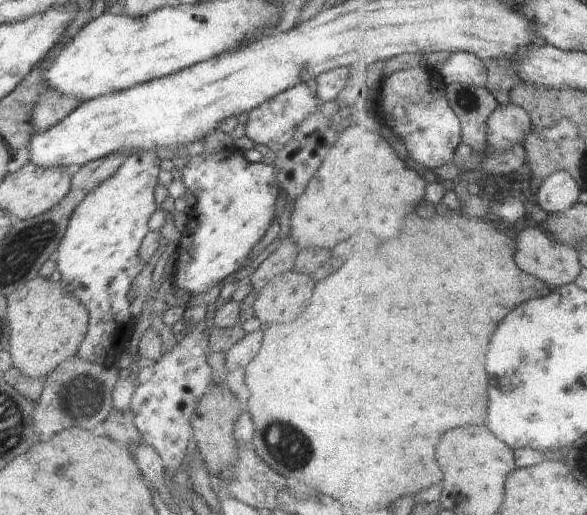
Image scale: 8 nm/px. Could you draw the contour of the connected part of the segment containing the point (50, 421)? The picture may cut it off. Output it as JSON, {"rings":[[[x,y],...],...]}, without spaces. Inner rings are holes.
{"rings":[[[73,355],[63,361],[46,377],[39,400],[36,402],[32,421],[39,434],[57,434],[65,429],[81,427],[88,431],[102,424],[111,409],[112,390],[119,380],[117,368],[107,368]]]}

